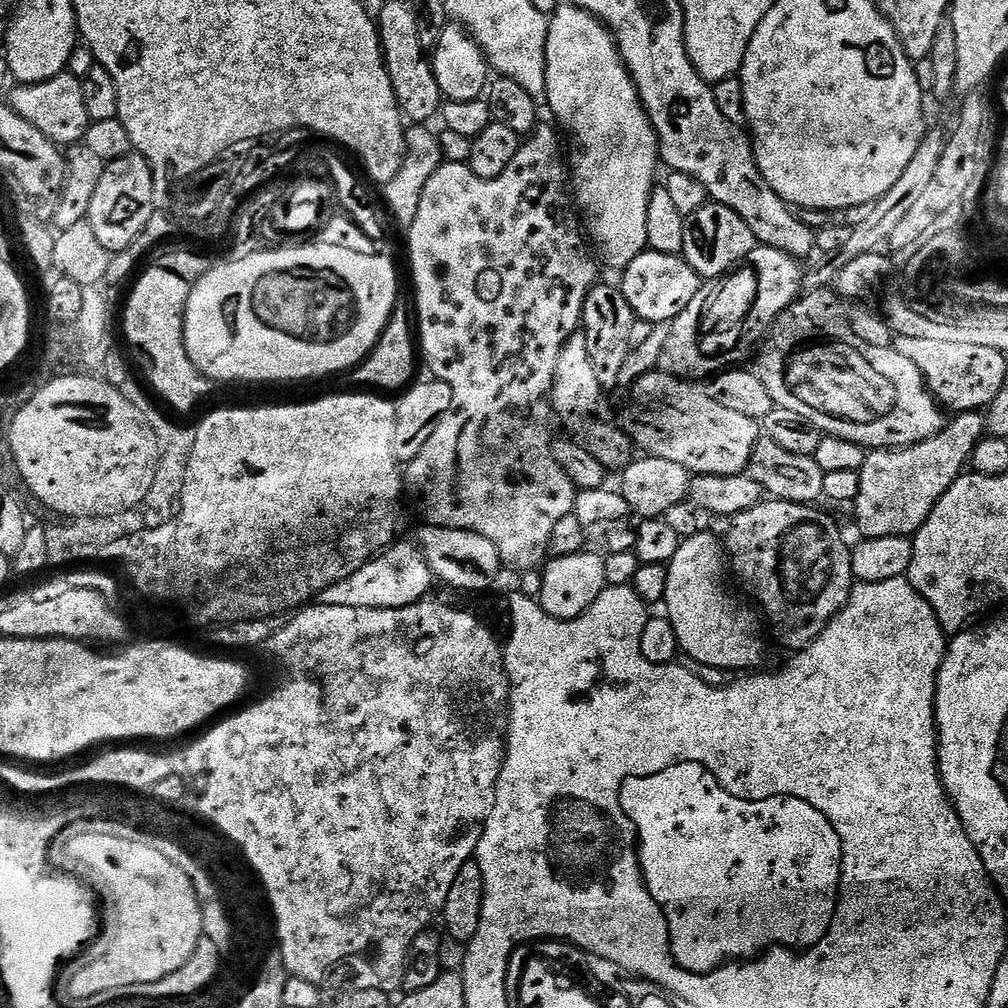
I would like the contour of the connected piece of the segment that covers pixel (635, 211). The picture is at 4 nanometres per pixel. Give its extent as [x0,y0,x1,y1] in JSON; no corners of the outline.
[546,2,662,270]

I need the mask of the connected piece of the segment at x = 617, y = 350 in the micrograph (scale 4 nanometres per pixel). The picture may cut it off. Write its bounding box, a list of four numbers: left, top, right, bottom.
[583,282,662,378]

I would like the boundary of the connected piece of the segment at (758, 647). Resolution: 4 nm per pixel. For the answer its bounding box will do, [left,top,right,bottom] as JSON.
[662,532,764,670]

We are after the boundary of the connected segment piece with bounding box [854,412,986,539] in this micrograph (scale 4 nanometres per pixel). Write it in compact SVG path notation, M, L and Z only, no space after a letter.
M961 412L953 415L945 423L944 428L934 434L934 438L926 438L908 448L877 448L868 452L863 468L860 469L862 490L854 501L856 516L860 519L860 528L867 539L890 538L891 536L915 537L919 528L930 518L934 506L950 490L950 486L969 467L972 451L986 435L986 420L980 412Z

